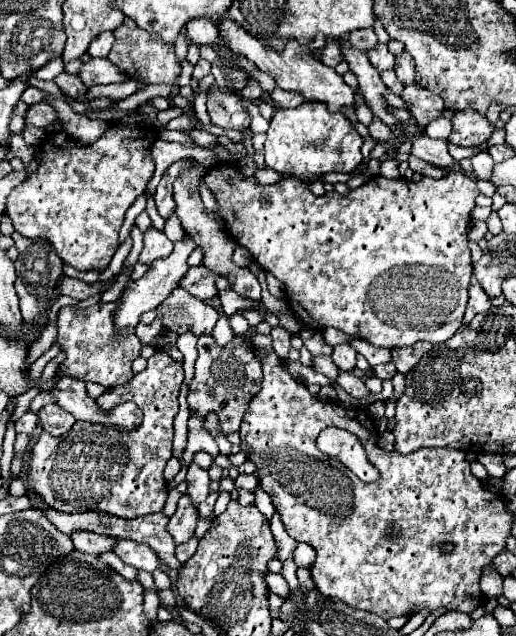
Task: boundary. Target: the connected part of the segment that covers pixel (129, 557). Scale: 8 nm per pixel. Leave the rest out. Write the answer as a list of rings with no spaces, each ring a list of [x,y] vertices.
[[[117,540],[117,546],[113,550],[125,564],[131,564],[135,568],[153,572],[159,566],[159,558],[157,554],[145,546],[145,544],[137,544],[133,540]]]

